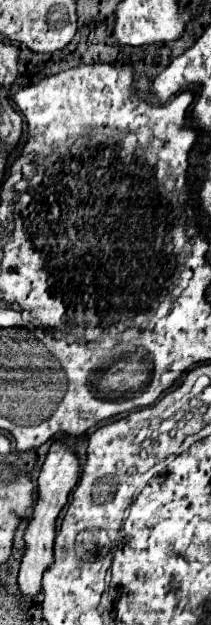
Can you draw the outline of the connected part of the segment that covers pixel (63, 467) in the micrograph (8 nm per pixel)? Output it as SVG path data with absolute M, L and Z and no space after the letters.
M60 441L52 443L50 453L48 453L48 457L46 457L46 461L40 469L38 481L36 481L38 483L38 497L36 497L36 503L34 503L34 513L32 513L30 523L26 527L26 533L24 533L26 551L24 551L24 557L22 557L22 563L20 563L18 585L20 585L20 593L24 593L28 597L34 597L36 593L40 593L42 573L54 561L52 545L54 545L54 537L56 537L56 519L58 519L58 513L62 511L62 507L68 501L68 493L72 491L72 487L78 481L78 475L80 475L78 457L66 445L62 445Z

